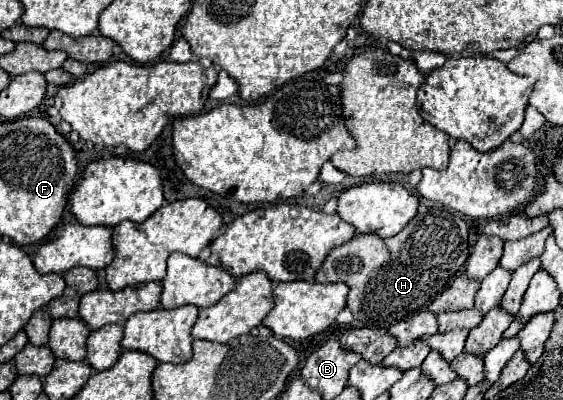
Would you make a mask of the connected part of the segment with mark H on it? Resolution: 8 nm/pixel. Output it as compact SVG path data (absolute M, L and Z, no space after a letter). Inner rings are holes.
M420 199L416 217L398 235L388 239L372 233L356 235L356 239L334 247L326 255L322 267L316 271L314 281L346 283L350 287L346 307L350 307L354 317L368 327L390 327L392 323L398 323L400 319L406 319L416 311L428 307L428 303L432 303L432 299L436 299L436 295L462 271L468 255L468 225L464 223L462 215L446 211L446 207L440 203L428 203L426 199Z

